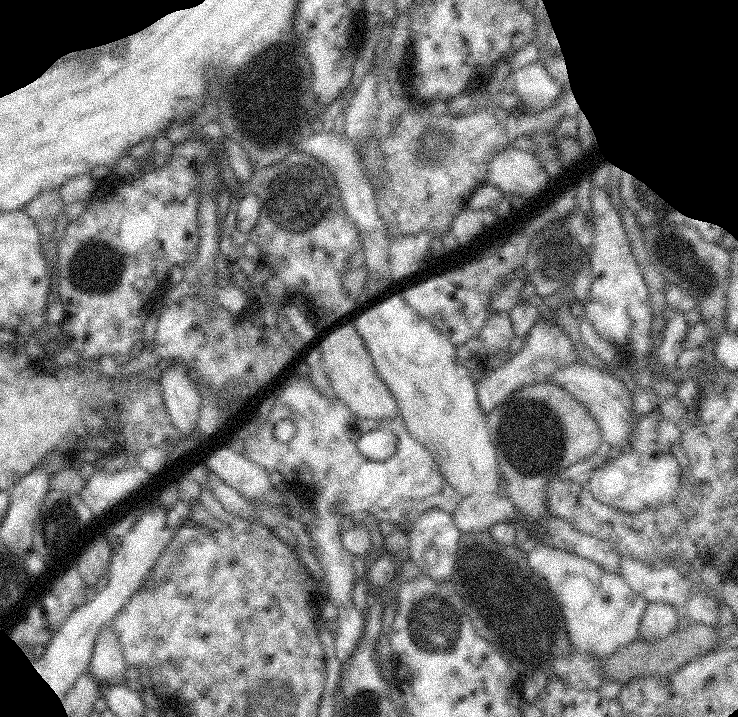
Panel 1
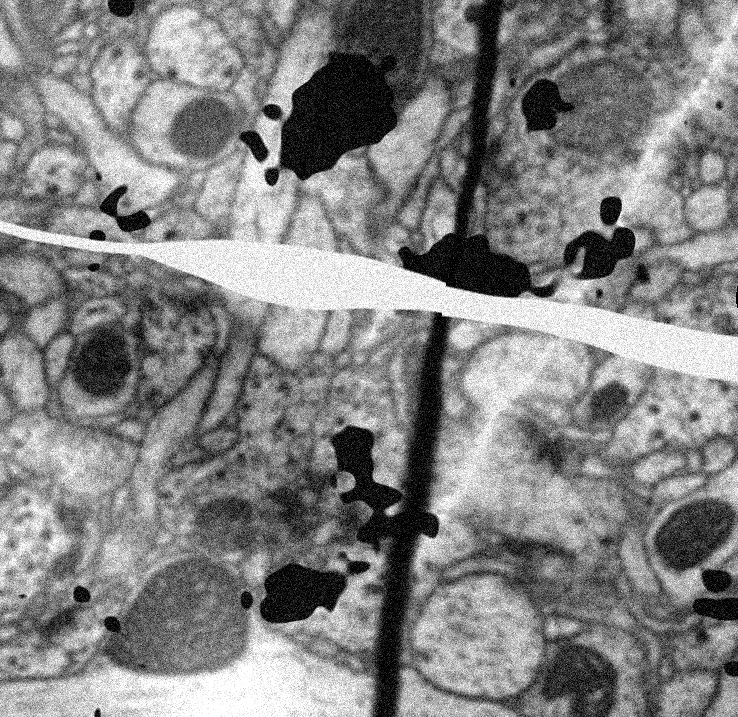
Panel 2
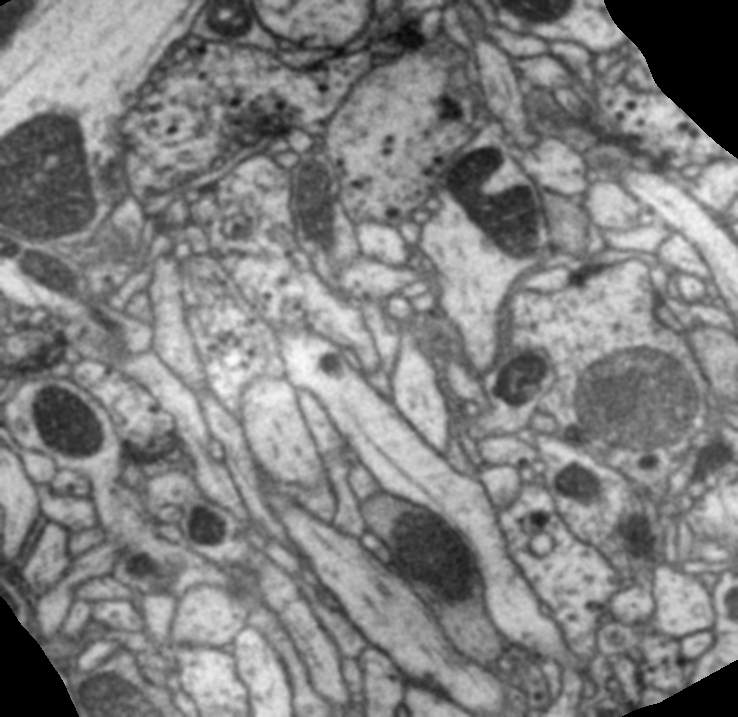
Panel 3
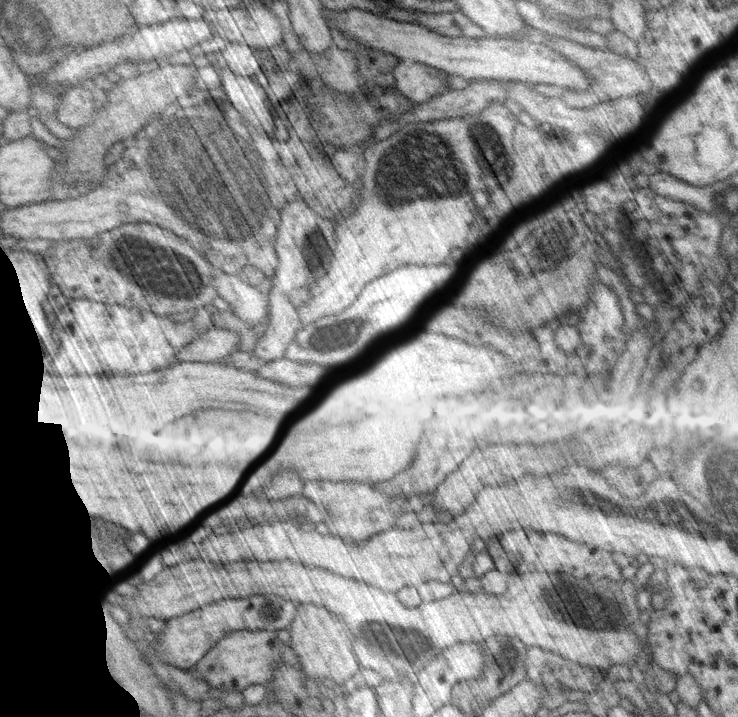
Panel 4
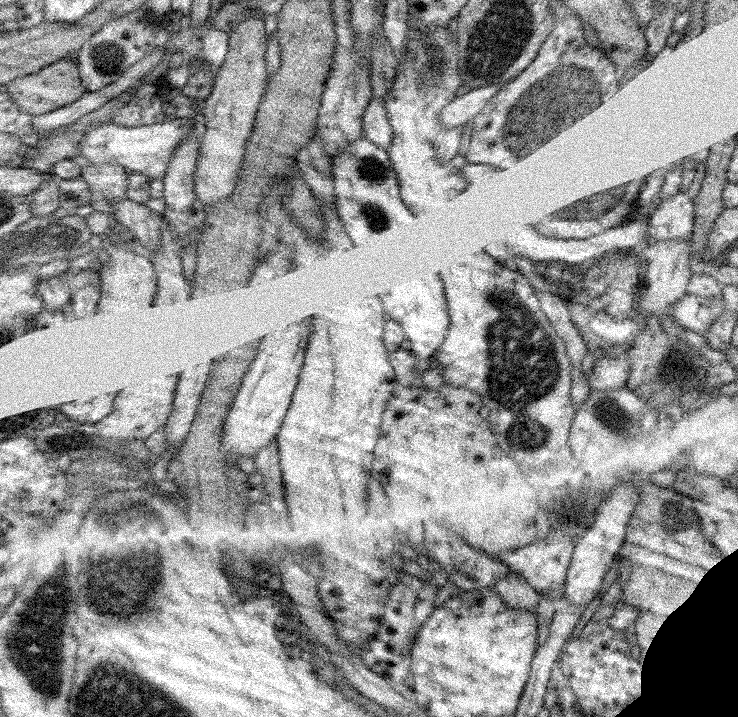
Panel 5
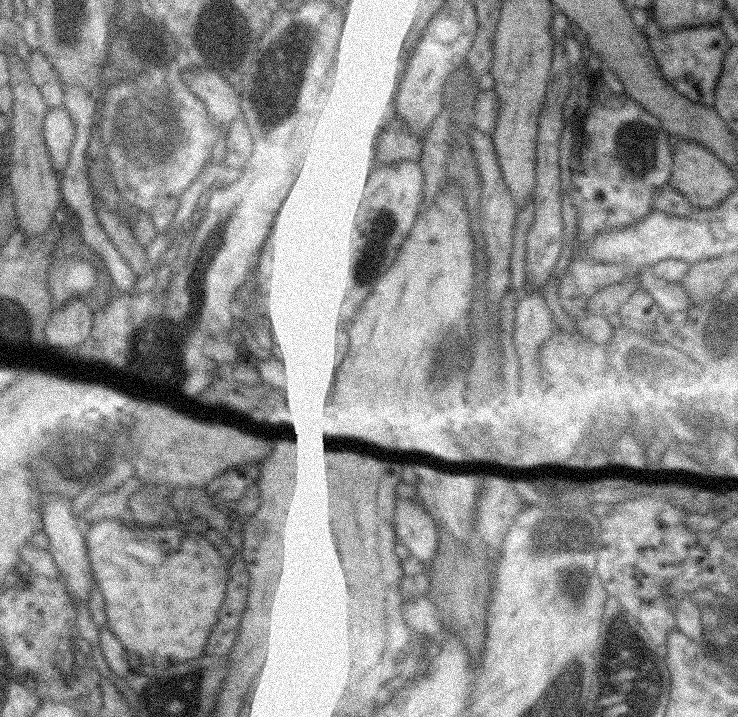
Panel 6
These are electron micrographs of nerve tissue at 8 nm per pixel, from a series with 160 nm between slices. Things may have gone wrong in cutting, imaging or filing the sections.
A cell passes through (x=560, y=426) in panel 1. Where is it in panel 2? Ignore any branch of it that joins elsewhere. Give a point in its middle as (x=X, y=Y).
(x=176, y=125)

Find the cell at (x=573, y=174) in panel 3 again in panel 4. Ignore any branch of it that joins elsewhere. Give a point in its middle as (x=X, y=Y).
(x=418, y=82)

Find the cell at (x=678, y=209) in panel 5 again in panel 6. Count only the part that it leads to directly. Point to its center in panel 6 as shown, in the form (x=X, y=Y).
(x=58, y=131)

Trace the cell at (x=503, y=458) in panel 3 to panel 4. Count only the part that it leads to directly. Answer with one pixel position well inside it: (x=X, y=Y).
(x=250, y=303)

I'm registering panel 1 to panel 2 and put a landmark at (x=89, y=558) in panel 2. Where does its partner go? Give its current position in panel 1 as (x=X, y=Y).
(x=379, y=90)

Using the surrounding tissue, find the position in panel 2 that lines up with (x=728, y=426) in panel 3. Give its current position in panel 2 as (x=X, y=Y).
(x=673, y=42)

